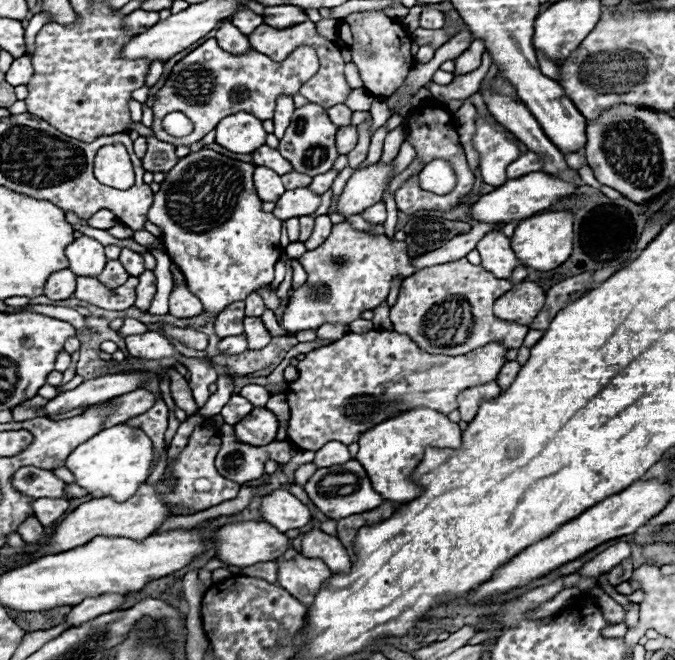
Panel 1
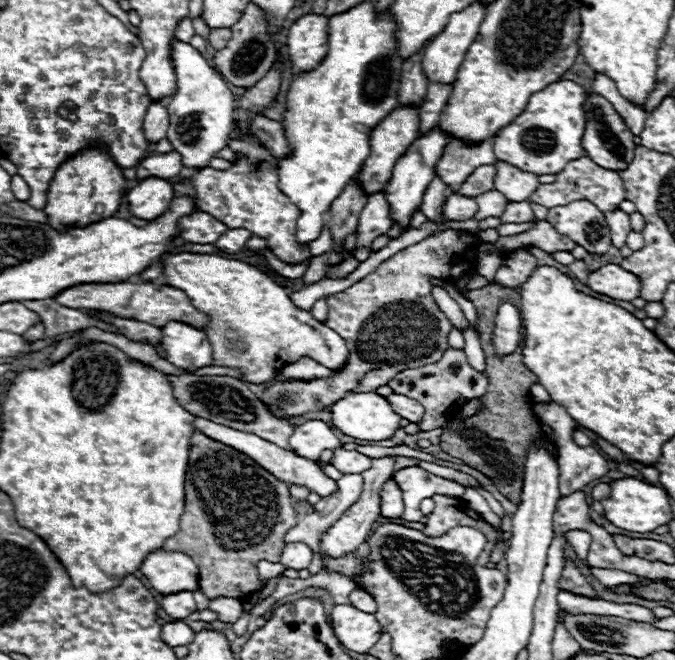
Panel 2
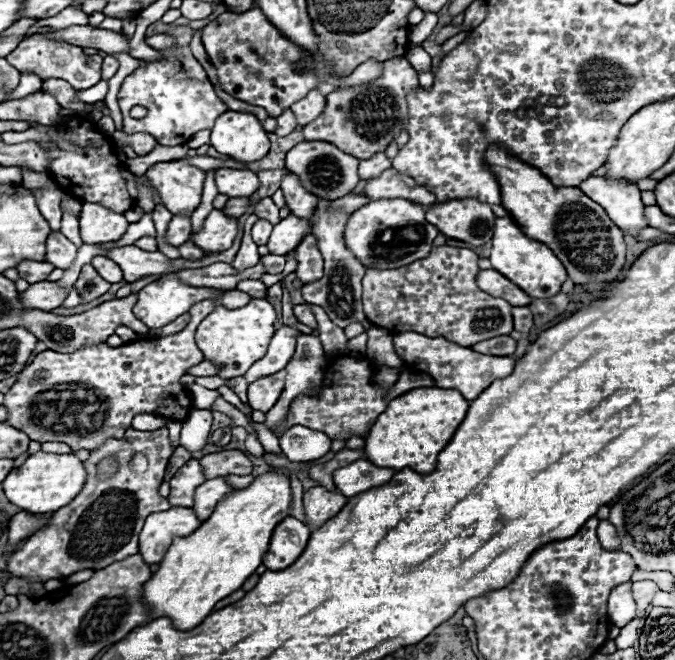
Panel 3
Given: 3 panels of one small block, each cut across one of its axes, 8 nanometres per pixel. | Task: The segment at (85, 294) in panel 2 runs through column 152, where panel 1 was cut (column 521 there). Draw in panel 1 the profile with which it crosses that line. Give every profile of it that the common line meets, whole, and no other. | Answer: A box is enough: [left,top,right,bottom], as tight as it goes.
[494,282,544,326]

